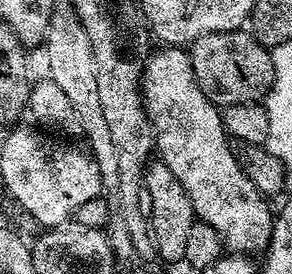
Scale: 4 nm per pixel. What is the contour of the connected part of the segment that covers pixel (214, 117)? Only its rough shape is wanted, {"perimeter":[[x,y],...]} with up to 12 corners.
{"perimeter":[[145,60],[157,158],[234,253],[265,252],[275,212],[192,73]]}

